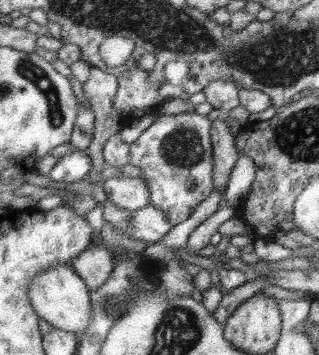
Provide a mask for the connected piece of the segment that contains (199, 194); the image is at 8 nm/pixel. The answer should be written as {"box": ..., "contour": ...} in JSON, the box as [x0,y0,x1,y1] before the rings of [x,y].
{"box":[129,113,213,226],"contour":[[[181,113],[179,115],[162,115],[143,131],[143,134],[129,145],[130,163],[139,167],[143,179],[148,183],[151,204],[165,213],[167,221],[175,226],[189,220],[197,206],[204,203],[213,191],[213,146],[210,131],[212,122],[199,113]]]}

